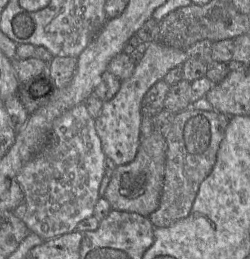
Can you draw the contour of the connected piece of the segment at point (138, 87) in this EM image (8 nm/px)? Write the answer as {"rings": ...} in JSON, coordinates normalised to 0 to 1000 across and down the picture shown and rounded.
{"rings":[[[636,158],[600,162],[532,286],[484,313],[480,344],[432,390],[416,390],[380,459],[380,498],[404,544],[416,598],[468,641],[512,633],[544,606],[564,548],[564,398],[576,367],[692,263],[728,255],[756,224],[744,197],[704,189]]]}

